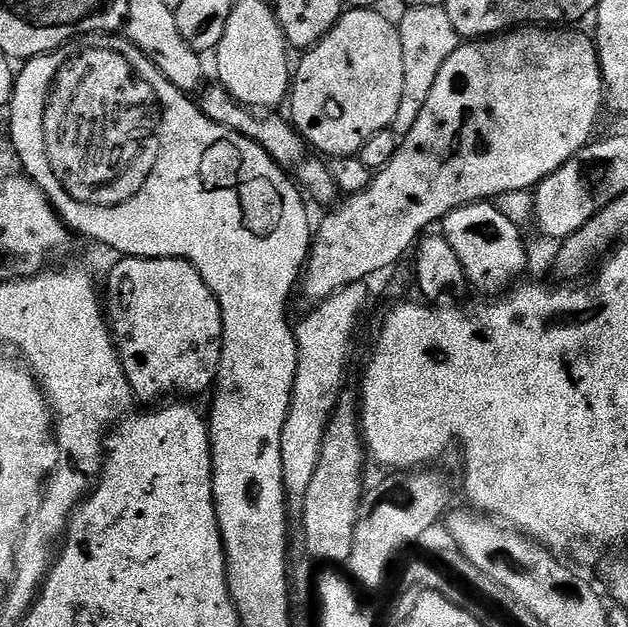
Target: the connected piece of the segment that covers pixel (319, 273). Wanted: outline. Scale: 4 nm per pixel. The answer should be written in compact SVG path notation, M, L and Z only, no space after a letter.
M520 27L515 31L483 39L468 39L456 48L454 55L450 55L450 59L442 63L442 71L438 71L438 80L430 90L430 99L426 99L426 107L422 107L422 115L418 115L418 123L414 123L412 130L403 134L400 149L394 155L394 159L390 159L388 166L373 176L370 187L366 187L366 191L345 196L344 202L341 200L335 208L328 211L333 213L326 214L324 222L315 230L308 263L302 273L302 289L304 285L304 293L312 303L325 301L330 295L339 293L348 285L363 282L368 279L364 277L372 277L375 273L390 268L408 248L409 252L419 242L425 231L431 230L428 228L435 221L436 224L443 222L444 216L450 211L463 205L473 205L476 201L491 202L503 192L535 190L542 178L558 171L558 167L566 164L578 150L583 149L593 140L592 132L596 129L600 108L606 105L604 75L600 71L600 57L596 53L595 40L589 34L587 37L578 30L579 28L576 27Z

